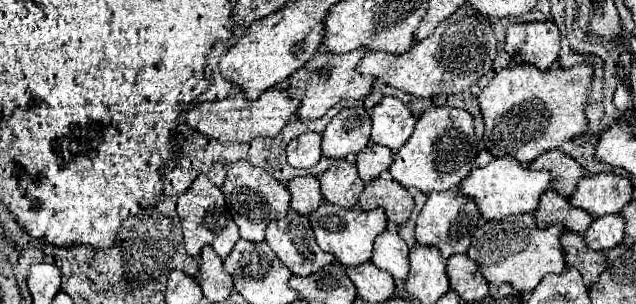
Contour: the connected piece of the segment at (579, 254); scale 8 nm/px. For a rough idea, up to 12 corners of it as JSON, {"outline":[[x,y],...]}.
{"outline":[[564,231],[566,265],[590,287],[606,267],[600,251],[586,249],[582,235]]}

